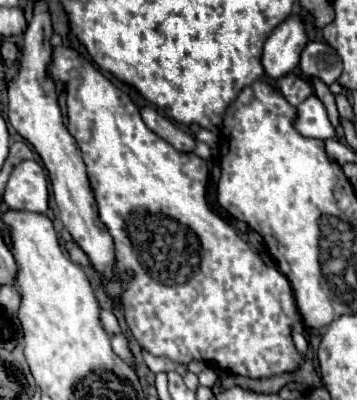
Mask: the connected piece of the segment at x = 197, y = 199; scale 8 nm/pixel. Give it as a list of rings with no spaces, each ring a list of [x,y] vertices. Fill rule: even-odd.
[[[57,46],[53,50],[53,62],[49,68],[49,74],[53,80],[61,80],[67,86],[67,110],[69,110],[69,132],[71,136],[77,140],[77,144],[81,146],[83,152],[83,160],[87,164],[87,174],[89,174],[89,182],[91,188],[95,192],[95,198],[99,202],[99,216],[101,222],[109,228],[113,240],[115,240],[115,252],[117,252],[117,270],[125,272],[125,270],[133,270],[135,276],[133,278],[125,278],[125,292],[121,296],[121,304],[123,304],[123,314],[127,320],[129,330],[133,332],[135,340],[139,342],[139,346],[147,352],[151,352],[153,356],[167,356],[175,362],[183,362],[189,364],[191,360],[203,360],[209,362],[229,374],[237,374],[237,376],[247,376],[247,378],[269,378],[269,376],[277,376],[283,372],[291,372],[299,366],[299,362],[303,360],[301,354],[295,350],[293,344],[293,324],[299,318],[297,306],[295,306],[295,296],[293,296],[293,288],[289,284],[289,280],[273,266],[267,266],[257,252],[253,252],[249,248],[249,244],[245,240],[239,238],[239,234],[235,232],[233,226],[229,226],[225,220],[221,220],[217,214],[213,214],[207,206],[207,198],[205,198],[205,186],[207,186],[207,164],[203,158],[199,158],[197,154],[183,154],[177,152],[175,148],[171,148],[171,144],[167,144],[163,138],[159,138],[155,132],[151,132],[145,122],[139,116],[139,108],[131,102],[131,98],[121,92],[109,78],[105,78],[99,68],[95,68],[87,58],[83,58],[81,54],[77,54],[73,48],[65,48],[65,46]]]

